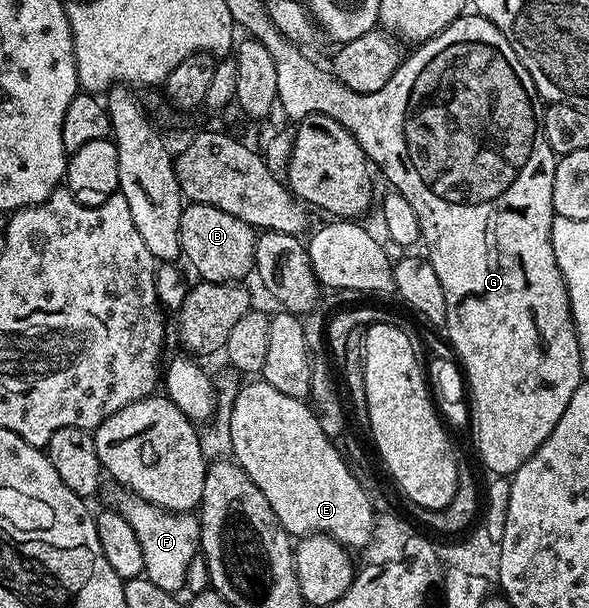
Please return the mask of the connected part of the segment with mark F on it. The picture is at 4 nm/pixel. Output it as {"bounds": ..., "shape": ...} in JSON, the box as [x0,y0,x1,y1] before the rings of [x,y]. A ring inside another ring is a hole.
{"bounds":[110,489,202,592],"shape":[[[114,489],[110,499],[114,502],[111,503],[113,510],[118,511],[120,517],[124,517],[124,521],[128,521],[128,525],[132,525],[132,533],[136,533],[136,541],[140,541],[140,550],[144,553],[145,578],[151,579],[153,583],[160,585],[160,589],[165,591],[181,592],[186,586],[185,574],[188,573],[188,565],[191,564],[193,555],[200,551],[202,545],[202,525],[199,516],[194,513],[165,511],[163,507],[152,505],[125,489]]]}

